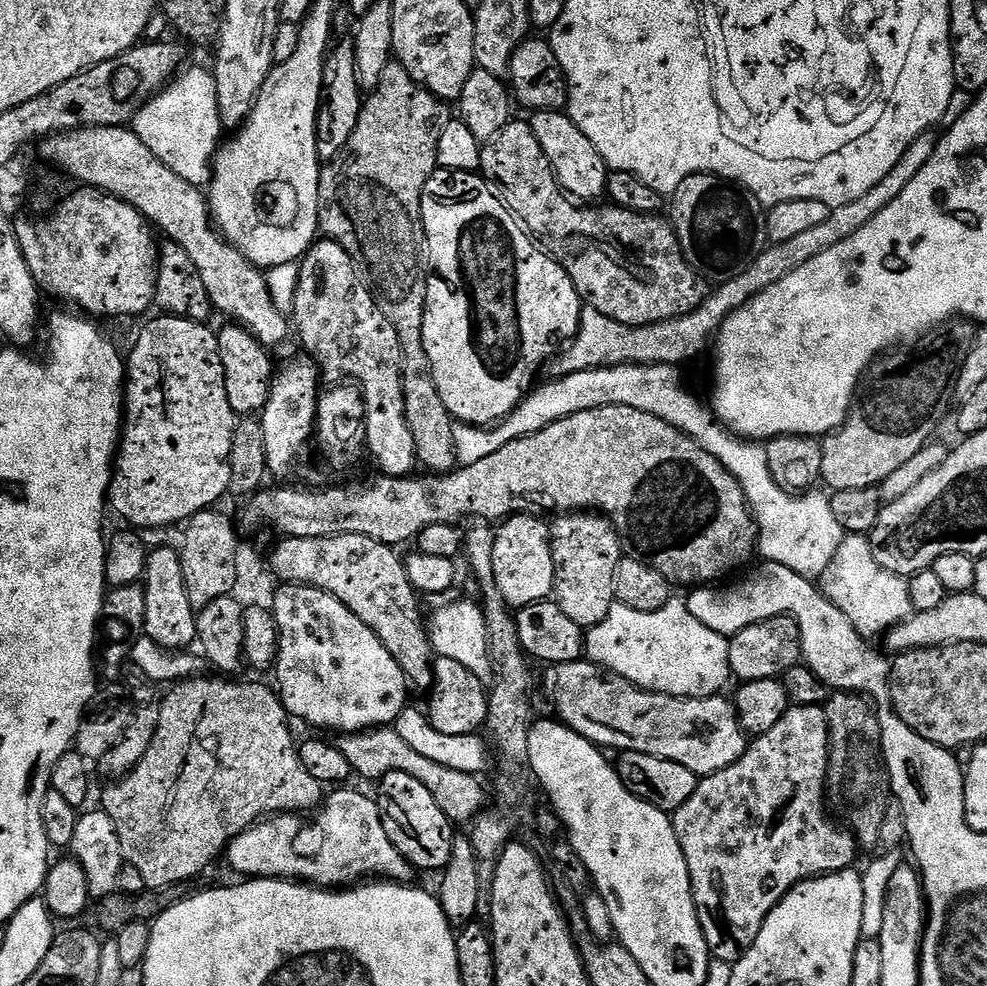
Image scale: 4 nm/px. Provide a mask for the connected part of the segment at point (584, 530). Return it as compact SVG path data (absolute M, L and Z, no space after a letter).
M577 510L560 514L551 521L554 554L554 602L566 618L585 630L598 626L617 603L614 570L622 559L620 536L612 521L603 514L585 514Z

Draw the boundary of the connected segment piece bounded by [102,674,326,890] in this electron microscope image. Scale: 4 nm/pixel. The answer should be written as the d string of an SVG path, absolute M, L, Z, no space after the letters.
M201 674L191 679L173 683L167 690L168 697L158 704L160 717L158 718L158 730L154 730L154 738L150 742L150 750L146 750L146 756L138 766L122 780L109 783L104 792L104 804L102 811L114 822L118 842L122 846L122 854L127 864L134 866L138 874L142 874L145 889L168 888L171 884L184 884L192 880L203 868L208 868L216 859L221 859L222 853L227 849L229 842L238 834L252 827L253 824L277 814L308 814L319 809L326 799L325 785L319 784L314 778L310 778L306 766L302 766L302 758L298 747L298 740L292 737L288 729L290 717L284 711L284 704L279 695L272 692L264 684L235 684L232 678L217 678L215 675Z

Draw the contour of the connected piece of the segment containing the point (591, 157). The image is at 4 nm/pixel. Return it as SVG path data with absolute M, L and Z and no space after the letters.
M567 111L532 112L530 123L534 138L538 138L538 146L542 146L542 154L546 154L560 187L577 202L599 201L596 199L608 191L609 165L605 164L602 154L598 154L594 142L574 126Z

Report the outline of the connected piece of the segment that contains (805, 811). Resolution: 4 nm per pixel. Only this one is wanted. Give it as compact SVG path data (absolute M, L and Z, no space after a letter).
M802 704L789 707L788 711L778 718L775 726L770 726L766 734L755 737L749 743L748 749L726 770L718 770L714 774L703 777L697 783L694 794L672 816L672 825L676 831L678 842L682 846L682 854L686 858L686 866L690 870L690 882L692 883L692 897L696 903L698 922L702 926L702 934L706 938L706 946L712 960L721 960L727 964L737 964L754 946L754 938L758 938L758 930L766 922L770 910L795 884L801 884L803 880L812 880L815 876L823 876L834 872L843 872L851 869L856 860L858 845L856 837L841 826L830 815L826 807L826 785L828 783L828 723L824 720L823 707L815 704Z

